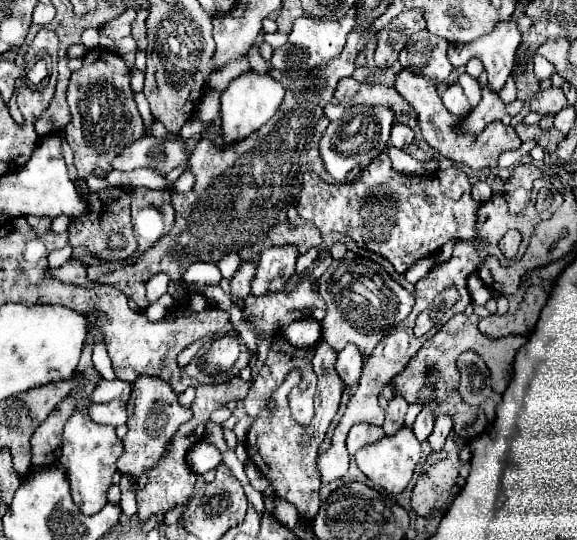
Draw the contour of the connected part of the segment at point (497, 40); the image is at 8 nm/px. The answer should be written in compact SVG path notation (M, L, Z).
M516 18L498 24L490 36L478 38L470 44L450 44L448 48L448 60L454 68L466 66L470 58L478 58L484 64L484 70L488 72L488 84L500 92L506 84L506 78L510 76L514 68L514 56L516 48L520 44L520 32L516 26Z

